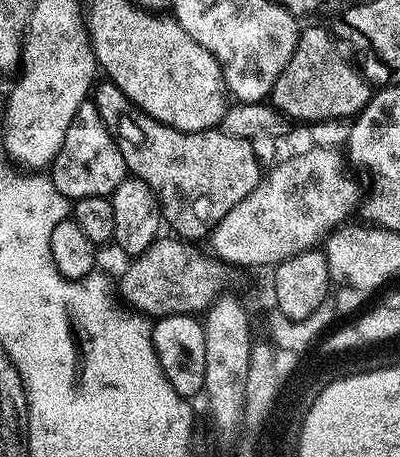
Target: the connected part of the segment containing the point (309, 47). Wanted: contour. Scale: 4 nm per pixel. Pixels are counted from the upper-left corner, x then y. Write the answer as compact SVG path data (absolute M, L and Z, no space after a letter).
M306 27L299 31L298 41L292 50L292 58L288 58L288 66L284 66L280 78L276 78L276 86L270 91L269 103L291 121L292 119L308 120L307 122L328 119L349 121L362 112L370 101L372 95L370 81L353 63L350 65L342 57L343 49L327 29L326 32L322 28Z

